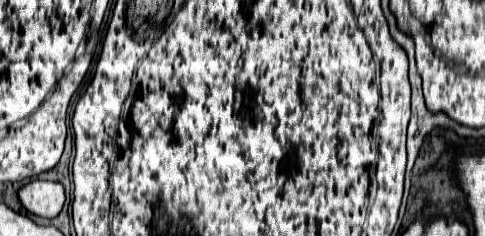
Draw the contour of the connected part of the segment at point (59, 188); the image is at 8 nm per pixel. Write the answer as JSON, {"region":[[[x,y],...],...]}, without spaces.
{"region":[[[34,180],[26,184],[18,196],[28,212],[42,218],[56,218],[66,202],[66,192],[60,182]]]}

